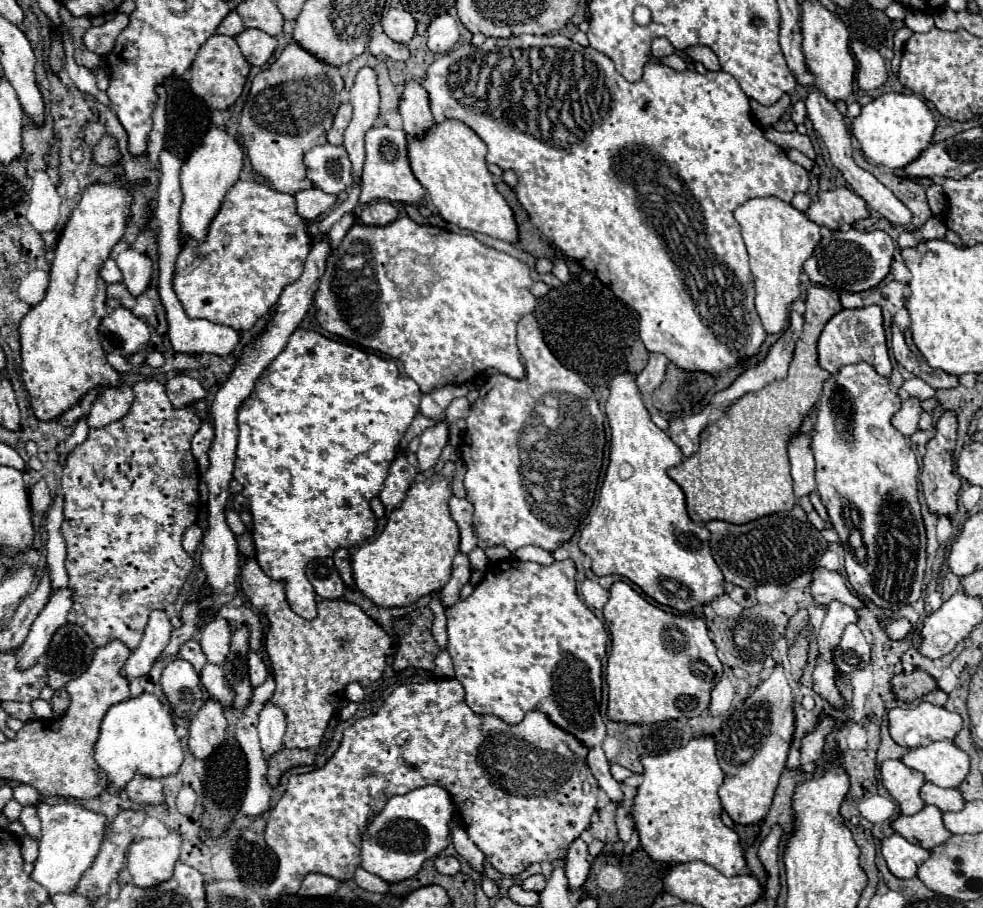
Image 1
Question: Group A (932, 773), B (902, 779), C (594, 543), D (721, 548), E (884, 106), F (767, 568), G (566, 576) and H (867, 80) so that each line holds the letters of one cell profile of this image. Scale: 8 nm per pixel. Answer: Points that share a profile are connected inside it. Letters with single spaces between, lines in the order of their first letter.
A
B
C
D F
E
G
H

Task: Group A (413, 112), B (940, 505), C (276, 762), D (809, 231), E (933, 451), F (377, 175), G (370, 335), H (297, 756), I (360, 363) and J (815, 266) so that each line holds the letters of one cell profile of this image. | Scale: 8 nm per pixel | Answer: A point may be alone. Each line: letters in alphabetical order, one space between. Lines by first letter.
A
B E
C H
D
F
G
I
J

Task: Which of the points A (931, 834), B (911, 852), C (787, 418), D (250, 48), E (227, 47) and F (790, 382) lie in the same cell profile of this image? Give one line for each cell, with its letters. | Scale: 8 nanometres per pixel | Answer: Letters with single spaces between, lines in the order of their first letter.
A
B
C F
D
E

